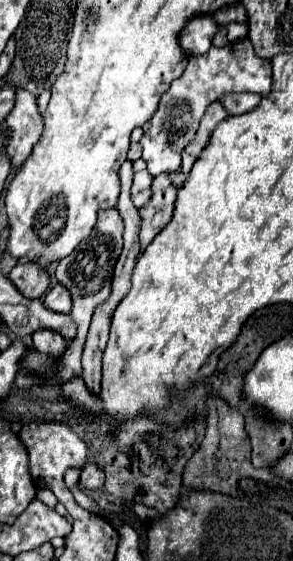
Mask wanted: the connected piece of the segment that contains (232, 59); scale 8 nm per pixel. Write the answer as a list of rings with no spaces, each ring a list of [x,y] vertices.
[[[242,39],[240,43],[228,43],[224,47],[210,47],[204,55],[192,55],[188,67],[180,79],[172,83],[172,87],[160,99],[158,111],[150,119],[150,127],[144,127],[144,135],[140,139],[142,159],[148,163],[146,171],[156,177],[166,173],[170,183],[180,189],[184,183],[184,175],[180,169],[180,153],[196,133],[196,127],[210,103],[214,103],[224,93],[258,93],[268,95],[272,85],[272,65],[268,59],[260,59],[254,53],[250,39]]]

